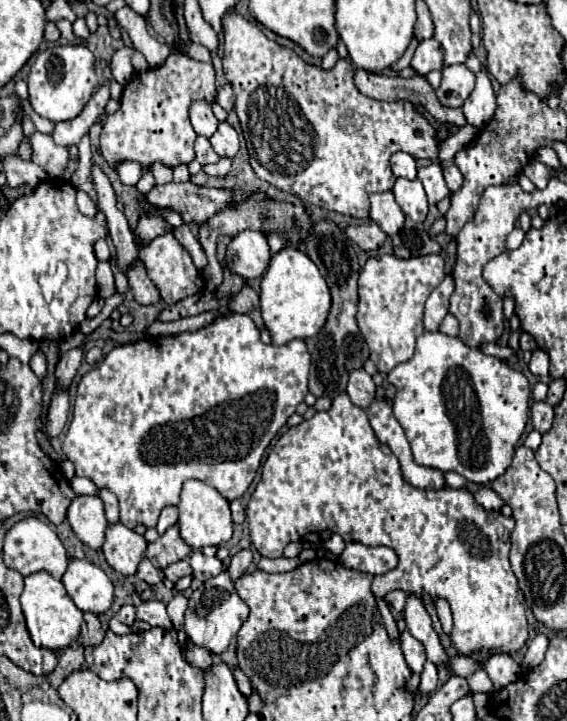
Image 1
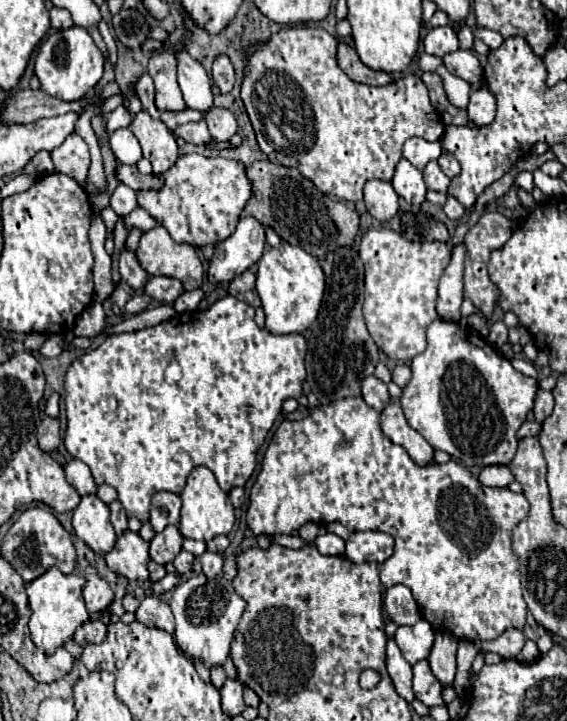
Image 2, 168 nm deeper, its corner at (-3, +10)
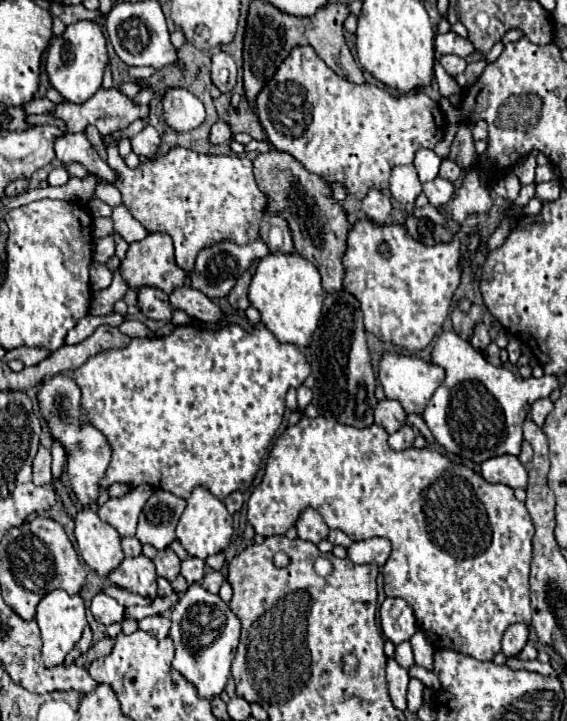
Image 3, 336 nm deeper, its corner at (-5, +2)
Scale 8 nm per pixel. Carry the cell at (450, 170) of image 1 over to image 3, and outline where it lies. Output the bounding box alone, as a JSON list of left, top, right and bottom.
[438,160,462,182]

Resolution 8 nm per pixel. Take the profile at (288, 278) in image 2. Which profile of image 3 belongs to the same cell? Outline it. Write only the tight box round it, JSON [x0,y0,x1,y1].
[250,254,326,346]

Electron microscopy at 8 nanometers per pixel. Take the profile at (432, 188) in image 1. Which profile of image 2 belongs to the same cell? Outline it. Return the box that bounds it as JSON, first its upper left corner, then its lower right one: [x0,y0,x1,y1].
[424,162,450,194]

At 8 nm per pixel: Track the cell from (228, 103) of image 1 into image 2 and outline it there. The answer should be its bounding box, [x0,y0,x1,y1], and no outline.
[212,54,234,94]

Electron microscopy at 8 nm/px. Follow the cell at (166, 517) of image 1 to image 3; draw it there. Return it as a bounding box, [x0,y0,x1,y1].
[136,490,186,550]

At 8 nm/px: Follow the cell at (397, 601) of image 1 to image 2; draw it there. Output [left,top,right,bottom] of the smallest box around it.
[384,584,420,626]

